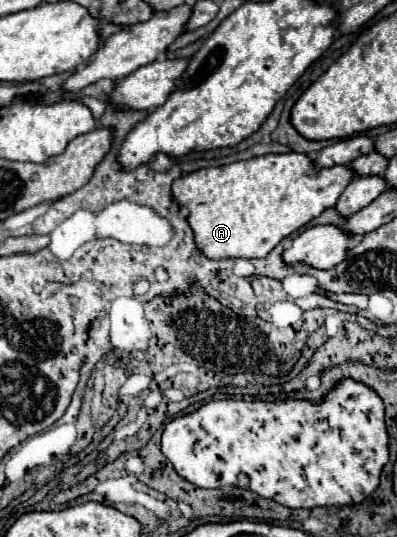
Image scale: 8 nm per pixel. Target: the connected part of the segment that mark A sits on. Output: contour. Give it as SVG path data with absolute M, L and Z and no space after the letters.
M290 151L192 171L174 181L172 193L180 207L188 209L196 245L206 257L254 259L266 257L284 237L308 225L328 207L334 207L352 179L354 173L348 165L316 169L306 153Z

